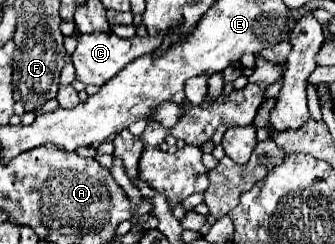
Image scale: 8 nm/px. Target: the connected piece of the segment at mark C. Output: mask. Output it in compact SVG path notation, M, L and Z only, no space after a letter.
M89 33L89 35L79 35L79 43L77 49L73 51L71 59L73 59L73 67L75 67L75 77L85 83L85 85L103 85L107 83L111 77L115 77L125 65L129 65L133 59L145 55L145 53L153 53L159 45L161 45L161 37L133 37L133 39L121 39L113 33Z

